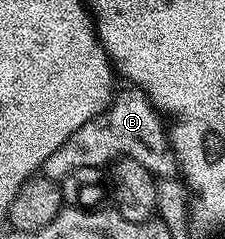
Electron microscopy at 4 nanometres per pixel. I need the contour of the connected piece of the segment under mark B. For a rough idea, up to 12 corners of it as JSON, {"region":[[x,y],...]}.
{"region":[[136,87],[83,123],[43,173],[122,157],[156,178],[178,172],[166,122]]}

